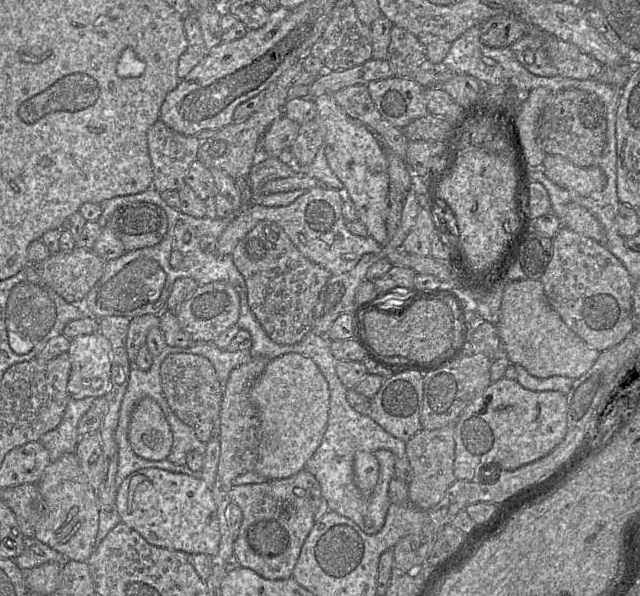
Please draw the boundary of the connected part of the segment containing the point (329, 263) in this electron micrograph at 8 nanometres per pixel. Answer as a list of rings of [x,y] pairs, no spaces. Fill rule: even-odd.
[[[324,185],[306,190],[300,197],[287,206],[267,207],[259,203],[244,207],[228,224],[217,240],[216,253],[232,254],[238,242],[243,239],[260,221],[269,220],[282,227],[292,243],[310,261],[325,268],[332,275],[351,271],[363,255],[378,252],[381,245],[371,236],[361,237],[352,234],[346,227],[342,215],[345,199],[343,191]]]

